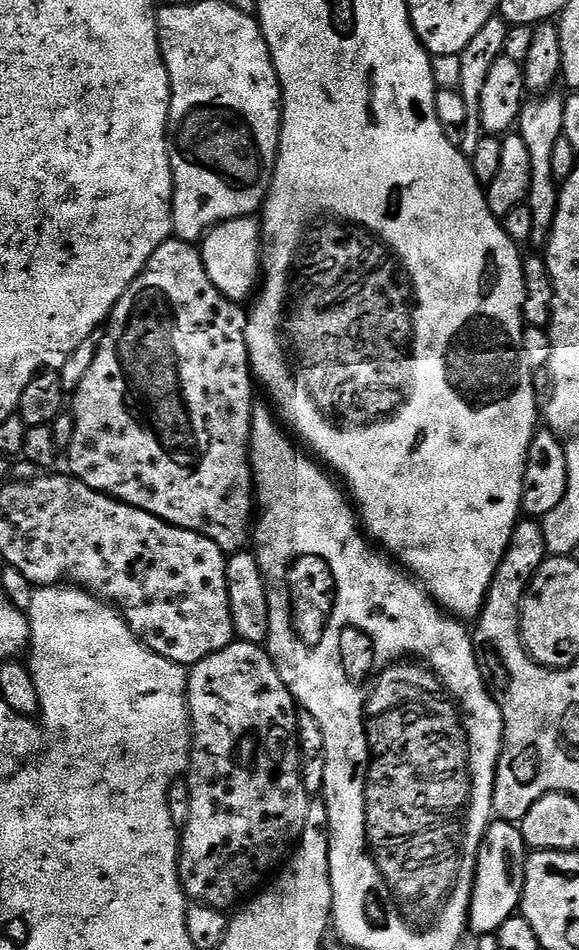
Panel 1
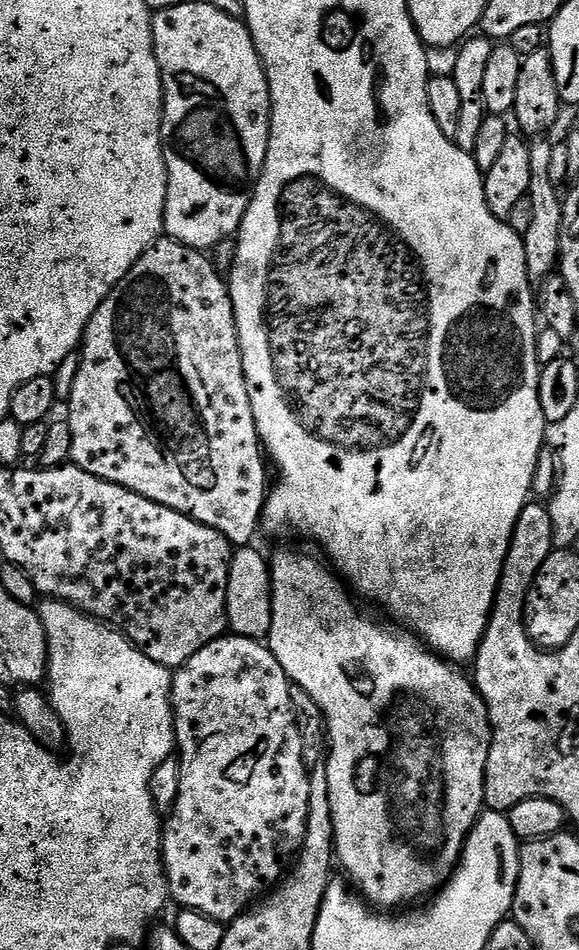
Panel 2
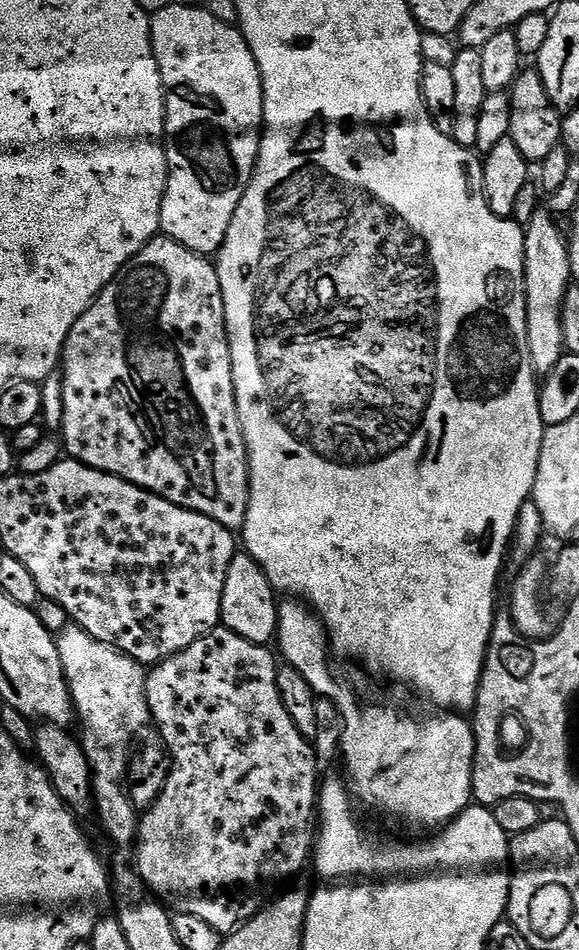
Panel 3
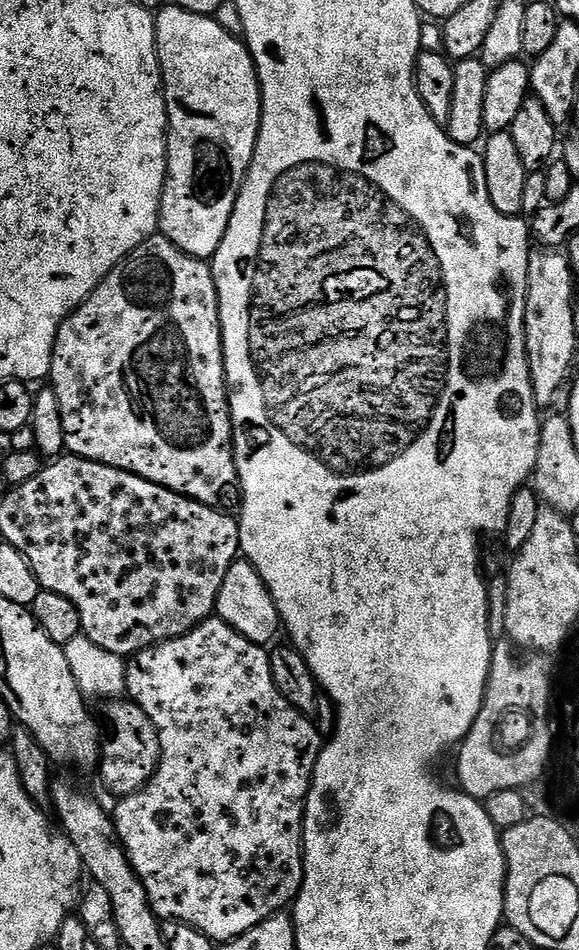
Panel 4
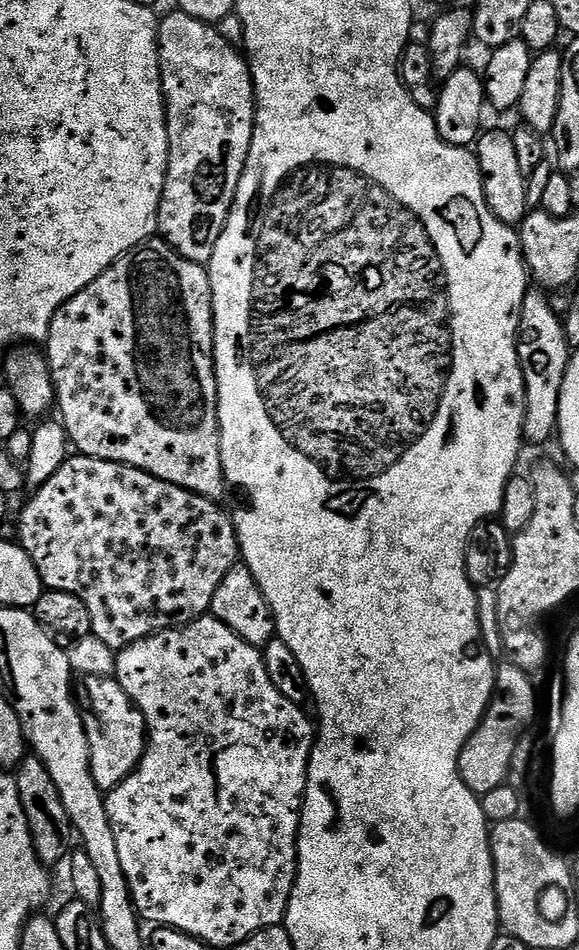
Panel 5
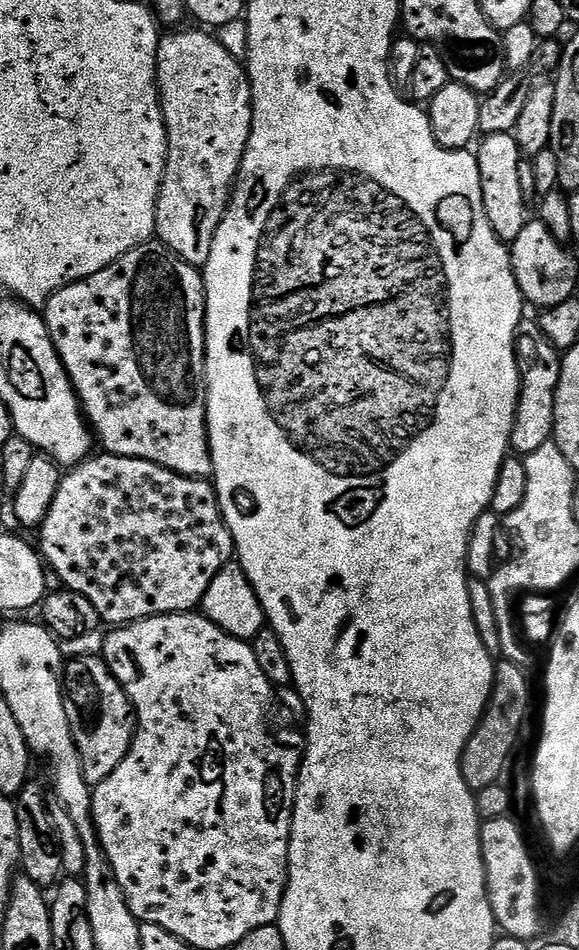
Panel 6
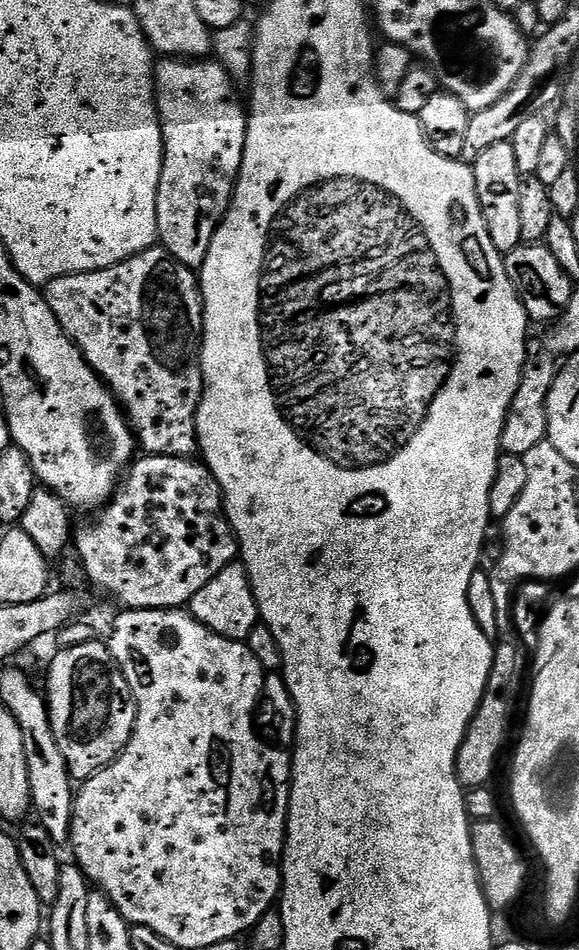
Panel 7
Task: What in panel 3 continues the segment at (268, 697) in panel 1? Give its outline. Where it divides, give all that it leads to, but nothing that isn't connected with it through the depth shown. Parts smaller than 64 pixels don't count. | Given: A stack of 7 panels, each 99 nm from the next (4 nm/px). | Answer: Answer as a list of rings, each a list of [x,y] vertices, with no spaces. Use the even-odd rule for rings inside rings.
[[[218,626],[210,634],[198,638],[198,642],[186,646],[186,650],[175,652],[170,658],[160,661],[147,673],[148,710],[154,724],[160,727],[160,736],[164,739],[162,744],[170,757],[170,767],[162,794],[139,817],[134,841],[134,849],[136,848],[134,867],[147,884],[148,891],[163,901],[169,909],[194,914],[194,918],[202,918],[202,922],[214,926],[214,930],[218,930],[221,934],[235,932],[241,924],[245,924],[251,916],[256,915],[269,897],[281,887],[279,884],[283,880],[288,880],[303,870],[304,863],[307,860],[309,863],[314,852],[314,817],[318,812],[316,754],[309,737],[300,733],[282,702],[280,687],[276,681],[278,660],[268,651],[265,645],[246,642],[246,638],[234,634],[228,628]]]

